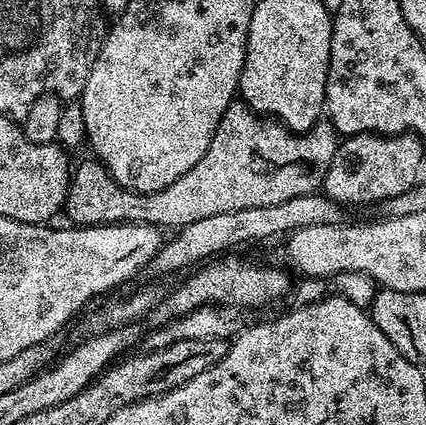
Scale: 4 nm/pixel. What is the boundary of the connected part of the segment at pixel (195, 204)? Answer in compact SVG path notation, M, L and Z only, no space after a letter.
M235 99L228 111L224 111L216 127L216 135L212 135L212 143L208 151L204 151L204 159L200 159L200 163L196 163L196 167L192 167L188 175L180 175L176 183L164 187L164 191L133 193L131 189L120 187L120 183L112 179L101 161L89 159L90 161L82 161L79 165L77 162L70 174L64 217L70 220L67 222L78 227L135 221L141 225L156 225L166 231L177 231L188 223L208 219L208 215L224 215L224 211L244 211L248 207L272 207L272 203L284 203L288 199L319 192L322 180L328 175L328 167L332 167L337 146L338 134L329 120L319 120L307 133L294 133L282 122L254 113L241 100Z

